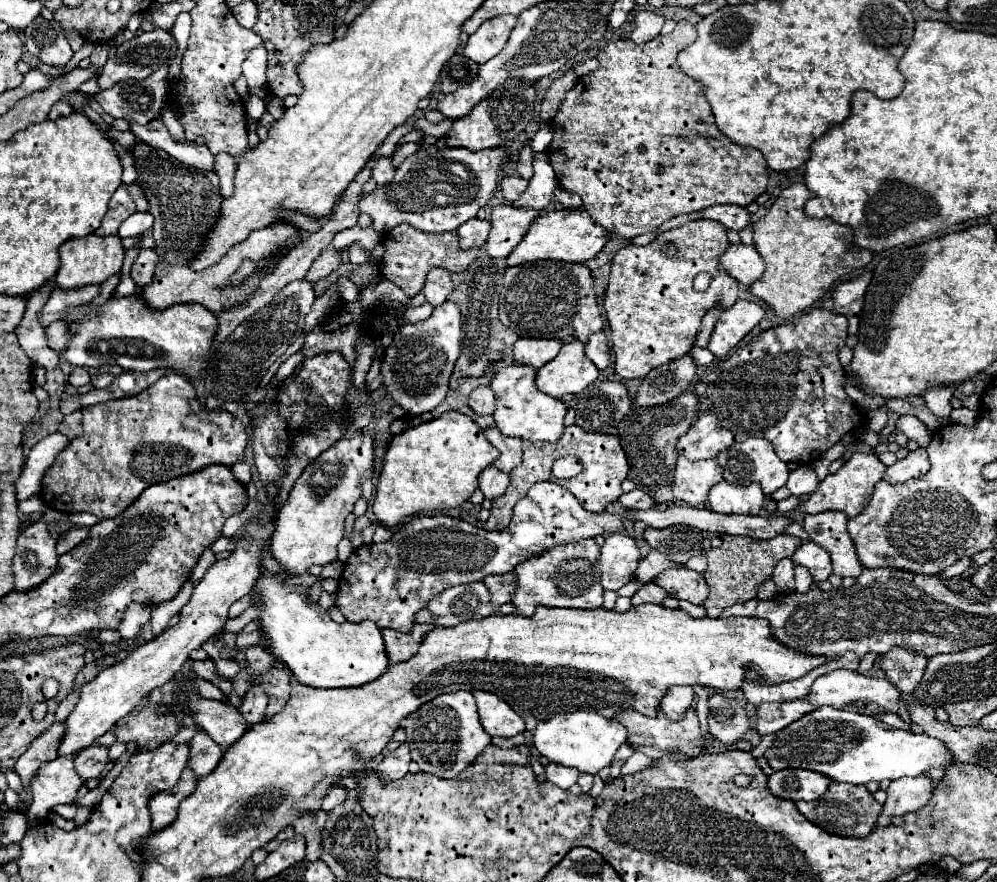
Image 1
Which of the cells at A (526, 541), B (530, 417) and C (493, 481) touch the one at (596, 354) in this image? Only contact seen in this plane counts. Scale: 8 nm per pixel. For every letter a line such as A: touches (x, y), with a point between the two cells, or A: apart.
A: apart
B: apart
C: apart

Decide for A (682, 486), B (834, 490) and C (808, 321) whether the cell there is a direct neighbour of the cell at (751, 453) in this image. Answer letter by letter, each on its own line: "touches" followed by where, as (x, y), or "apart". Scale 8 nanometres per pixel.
A: touches (719, 468)
B: apart
C: touches (756, 437)

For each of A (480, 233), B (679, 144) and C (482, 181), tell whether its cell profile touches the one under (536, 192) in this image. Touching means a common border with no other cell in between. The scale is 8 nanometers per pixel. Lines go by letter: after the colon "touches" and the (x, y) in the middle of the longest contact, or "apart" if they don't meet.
A: apart
B: touches (552, 167)
C: apart

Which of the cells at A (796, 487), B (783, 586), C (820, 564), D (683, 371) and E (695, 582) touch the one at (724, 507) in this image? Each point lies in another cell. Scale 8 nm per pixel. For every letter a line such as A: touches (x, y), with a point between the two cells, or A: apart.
A: apart
B: apart
C: apart
D: apart
E: apart

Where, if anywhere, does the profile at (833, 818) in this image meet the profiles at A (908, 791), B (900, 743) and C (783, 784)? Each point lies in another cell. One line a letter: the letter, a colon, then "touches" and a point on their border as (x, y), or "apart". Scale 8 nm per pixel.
A: touches (878, 816)
B: touches (847, 783)
C: touches (817, 797)

